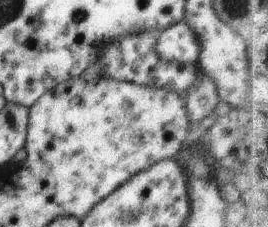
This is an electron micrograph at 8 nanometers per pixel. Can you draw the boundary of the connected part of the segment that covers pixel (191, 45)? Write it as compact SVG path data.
M183 18L160 32L156 51L158 51L160 59L164 59L168 63L180 66L188 63L197 64L200 45L194 31L188 25L188 21Z

